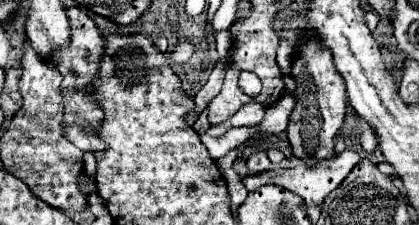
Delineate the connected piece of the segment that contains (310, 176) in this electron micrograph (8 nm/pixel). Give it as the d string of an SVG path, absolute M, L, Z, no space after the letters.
M346 149L346 151L342 151L340 155L336 155L332 159L320 161L320 165L316 165L316 167L308 167L308 165L300 163L294 169L274 169L274 171L266 171L262 175L244 177L242 181L244 181L248 191L254 191L254 189L258 189L258 187L262 187L266 183L278 185L278 187L282 187L286 191L292 191L292 193L300 195L308 207L318 207L328 197L328 193L334 191L346 179L346 175L352 171L352 167L356 167L356 163L360 163L360 155L356 151L352 151L352 149Z

